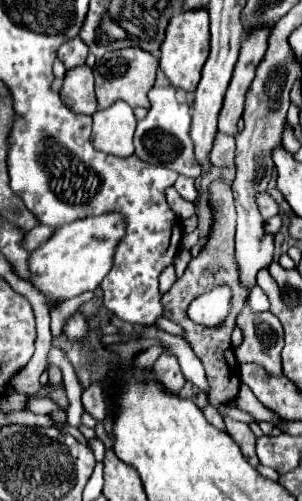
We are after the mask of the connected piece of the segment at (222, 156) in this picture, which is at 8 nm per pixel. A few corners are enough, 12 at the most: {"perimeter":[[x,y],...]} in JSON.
{"perimeter":[[219,134],[211,150],[217,168],[235,168],[235,138]]}

